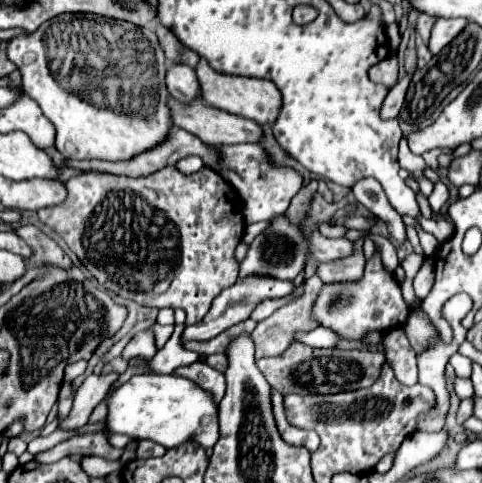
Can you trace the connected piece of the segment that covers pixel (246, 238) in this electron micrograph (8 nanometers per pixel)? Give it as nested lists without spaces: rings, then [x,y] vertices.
[[[268,222],[247,224],[243,236],[243,241],[247,244],[250,244],[251,241],[253,241],[253,237],[255,237],[255,235],[260,235],[261,233],[263,233],[263,229],[267,229],[268,226],[269,226]]]

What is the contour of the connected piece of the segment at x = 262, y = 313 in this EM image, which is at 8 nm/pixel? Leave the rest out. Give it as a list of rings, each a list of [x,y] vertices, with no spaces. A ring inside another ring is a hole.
[[[287,295],[287,297],[283,297],[283,299],[279,299],[279,301],[263,301],[261,305],[257,305],[257,309],[251,313],[251,319],[253,321],[261,321],[261,319],[267,319],[277,307],[281,307],[281,305],[285,305],[287,301],[291,301],[291,297]]]

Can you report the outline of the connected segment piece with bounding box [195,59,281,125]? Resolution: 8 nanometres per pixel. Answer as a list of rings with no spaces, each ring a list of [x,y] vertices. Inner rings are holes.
[[[199,59],[197,67],[195,67],[195,73],[197,73],[197,79],[199,79],[201,99],[207,105],[211,105],[215,109],[223,109],[227,113],[235,113],[235,115],[253,119],[259,125],[273,125],[273,121],[277,119],[277,113],[279,113],[279,107],[281,107],[281,93],[271,81],[219,73],[219,71],[211,69],[205,59]]]

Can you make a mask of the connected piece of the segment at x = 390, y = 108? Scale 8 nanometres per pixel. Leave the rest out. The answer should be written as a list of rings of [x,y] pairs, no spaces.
[[[407,73],[403,79],[397,81],[397,85],[391,87],[391,91],[389,91],[387,99],[385,99],[385,105],[381,109],[381,117],[391,119],[391,117],[399,115],[399,111],[403,107],[403,101],[405,101],[405,93],[407,93],[409,81],[411,81],[411,73]]]

